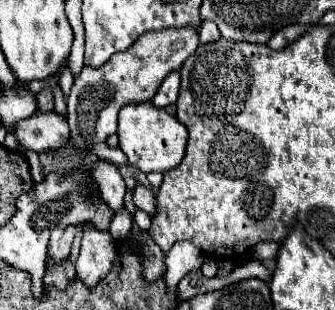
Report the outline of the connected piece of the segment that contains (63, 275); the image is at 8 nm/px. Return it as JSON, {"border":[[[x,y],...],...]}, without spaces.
{"border":[[[65,260],[65,264],[61,264],[61,268],[49,268],[45,274],[45,288],[57,288],[57,290],[65,290],[71,282],[75,280],[75,266]]]}

